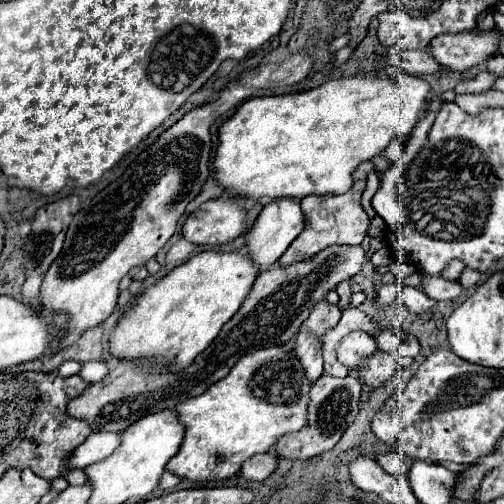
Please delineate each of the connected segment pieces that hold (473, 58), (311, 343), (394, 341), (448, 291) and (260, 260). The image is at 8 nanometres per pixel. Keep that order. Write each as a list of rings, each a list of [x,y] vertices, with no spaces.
[[[476,30],[444,34],[430,42],[430,54],[436,62],[440,62],[440,66],[444,66],[444,70],[464,72],[480,62],[486,62],[488,56],[496,52],[500,38],[502,32],[492,30],[488,34],[478,34]]]
[[[326,298],[324,302],[316,302],[312,308],[310,318],[300,326],[300,332],[296,336],[294,354],[300,358],[306,378],[310,382],[316,382],[322,376],[322,334],[328,328],[334,328],[340,320],[340,308],[338,304],[330,304]]]
[[[380,330],[380,334],[376,336],[376,344],[378,344],[378,350],[384,350],[384,352],[390,352],[394,354],[400,344],[402,344],[402,336],[396,332],[396,330]]]
[[[422,274],[422,284],[418,286],[434,300],[454,300],[462,294],[462,286],[458,282],[446,280],[442,276],[426,276]]]
[[[292,198],[272,200],[270,204],[264,206],[264,210],[256,218],[254,226],[246,234],[246,254],[248,254],[248,258],[258,266],[260,272],[272,268],[272,264],[286,252],[286,248],[302,232],[302,228],[304,228],[304,214],[300,210],[298,200],[292,200]]]

